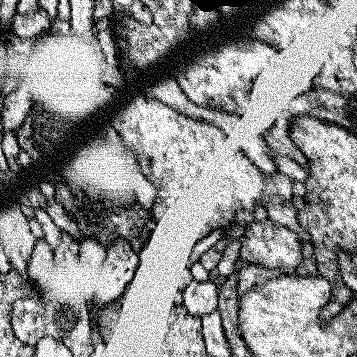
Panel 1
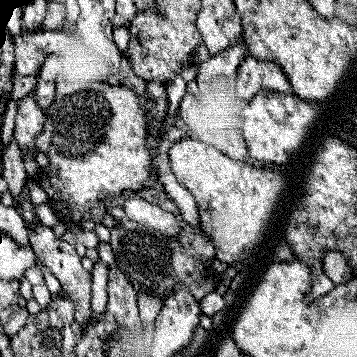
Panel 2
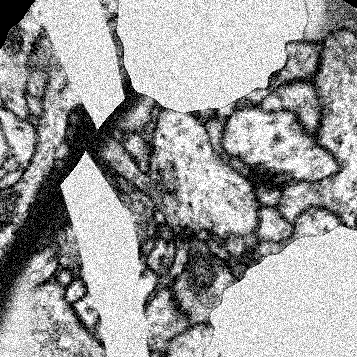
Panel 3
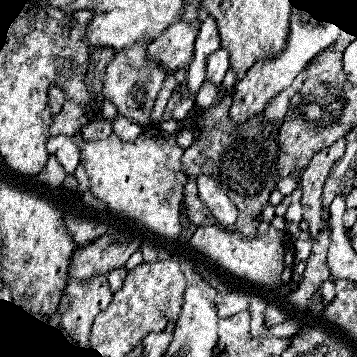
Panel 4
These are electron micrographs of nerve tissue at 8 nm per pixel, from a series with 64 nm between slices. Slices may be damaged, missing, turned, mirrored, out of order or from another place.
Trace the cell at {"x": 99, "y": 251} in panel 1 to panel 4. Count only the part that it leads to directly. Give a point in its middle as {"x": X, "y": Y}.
{"x": 277, "y": 106}

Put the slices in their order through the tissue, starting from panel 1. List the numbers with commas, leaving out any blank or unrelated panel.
1, 2, 4, 3

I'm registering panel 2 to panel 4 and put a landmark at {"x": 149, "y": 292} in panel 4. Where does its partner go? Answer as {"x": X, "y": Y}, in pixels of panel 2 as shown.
{"x": 163, "y": 48}

